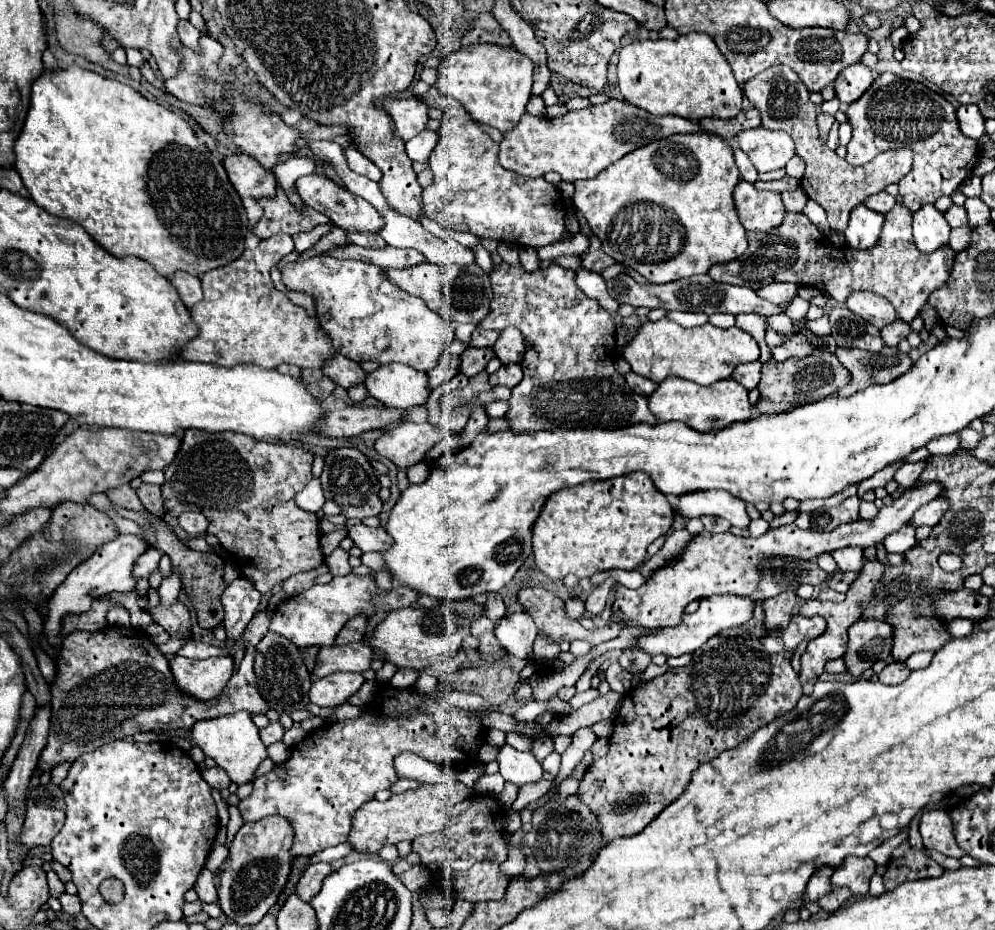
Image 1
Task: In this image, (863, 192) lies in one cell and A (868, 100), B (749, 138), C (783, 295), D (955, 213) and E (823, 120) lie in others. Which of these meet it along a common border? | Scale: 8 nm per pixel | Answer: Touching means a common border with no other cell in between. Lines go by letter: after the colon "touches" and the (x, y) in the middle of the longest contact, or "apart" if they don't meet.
A: touches (883, 152)
B: touches (786, 132)
C: apart
D: apart
E: touches (817, 130)

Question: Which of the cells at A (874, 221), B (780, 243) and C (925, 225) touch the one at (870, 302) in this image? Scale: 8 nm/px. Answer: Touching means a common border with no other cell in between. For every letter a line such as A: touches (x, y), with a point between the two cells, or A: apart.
A: apart
B: touches (876, 294)
C: apart

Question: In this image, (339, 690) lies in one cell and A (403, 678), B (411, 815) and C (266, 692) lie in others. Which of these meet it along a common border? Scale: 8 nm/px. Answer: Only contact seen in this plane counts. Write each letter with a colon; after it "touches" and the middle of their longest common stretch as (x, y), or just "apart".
A: apart
B: apart
C: touches (309, 690)

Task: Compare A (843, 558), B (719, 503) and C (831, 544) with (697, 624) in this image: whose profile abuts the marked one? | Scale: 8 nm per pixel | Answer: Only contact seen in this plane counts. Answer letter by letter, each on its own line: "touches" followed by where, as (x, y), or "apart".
A: apart
B: apart
C: touches (725, 593)

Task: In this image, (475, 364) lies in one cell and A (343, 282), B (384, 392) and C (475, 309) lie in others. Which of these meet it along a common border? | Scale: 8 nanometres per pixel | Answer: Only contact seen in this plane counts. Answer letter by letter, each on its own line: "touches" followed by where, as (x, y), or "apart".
A: apart
B: apart
C: apart

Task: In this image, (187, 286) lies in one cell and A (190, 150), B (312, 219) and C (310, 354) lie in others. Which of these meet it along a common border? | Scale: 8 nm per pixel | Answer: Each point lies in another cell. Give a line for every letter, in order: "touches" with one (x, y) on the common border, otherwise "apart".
A: touches (186, 272)
B: apart
C: touches (202, 294)

